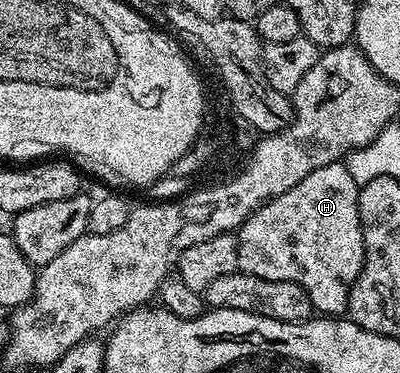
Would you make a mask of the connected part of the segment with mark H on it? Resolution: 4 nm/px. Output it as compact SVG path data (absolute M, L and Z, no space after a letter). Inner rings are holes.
M335 161L318 171L310 171L302 183L290 187L277 197L271 197L241 223L236 233L238 270L246 275L258 275L267 281L289 281L303 287L310 295L313 310L320 315L340 315L348 308L348 293L364 266L364 225L358 211L361 186L354 183L347 164Z

